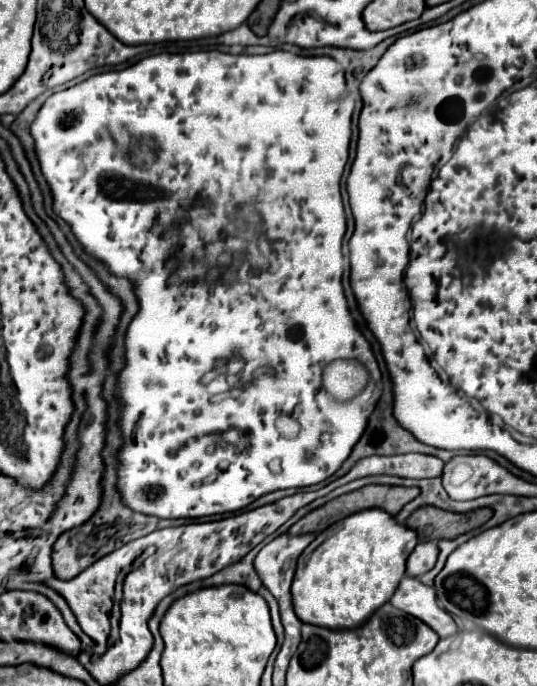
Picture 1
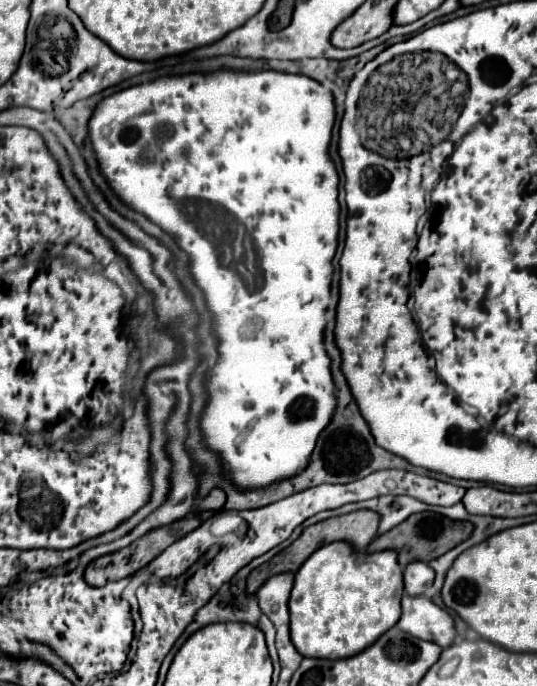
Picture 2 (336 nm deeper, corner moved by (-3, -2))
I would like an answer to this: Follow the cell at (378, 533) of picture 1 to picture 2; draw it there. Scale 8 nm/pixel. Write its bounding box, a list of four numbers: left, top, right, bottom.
[289,541,403,657]

